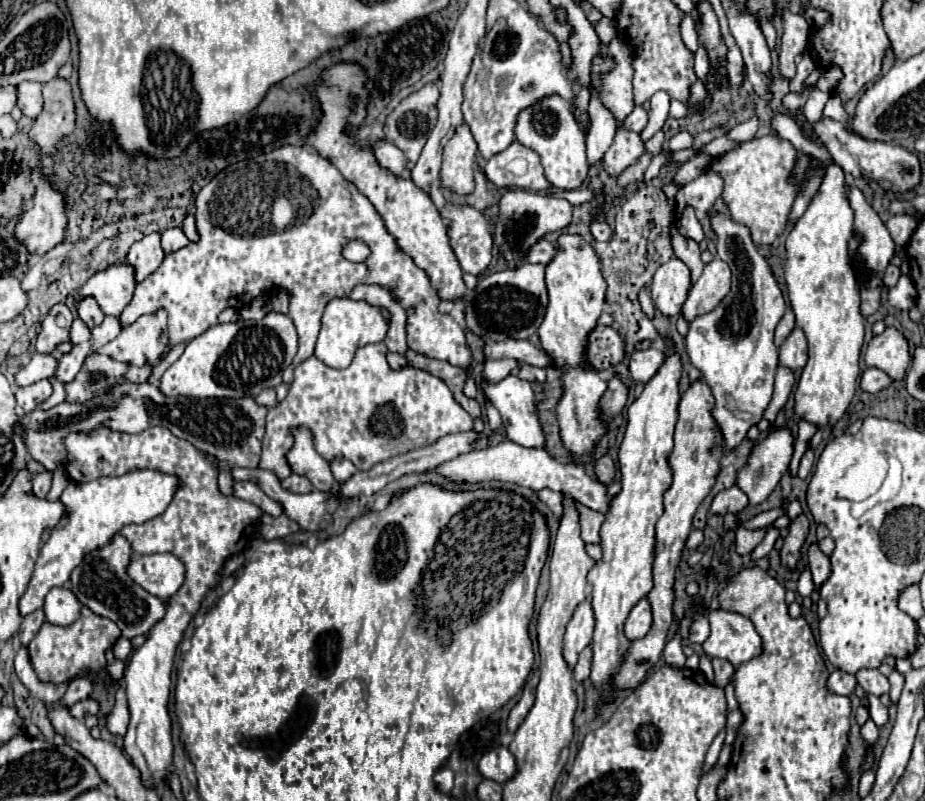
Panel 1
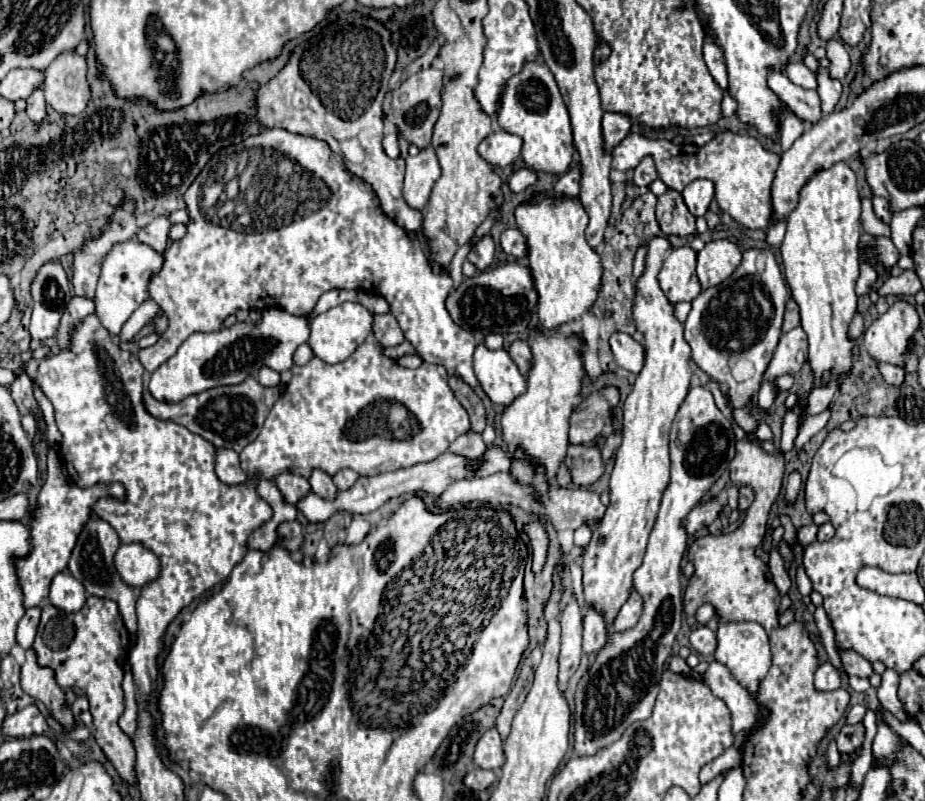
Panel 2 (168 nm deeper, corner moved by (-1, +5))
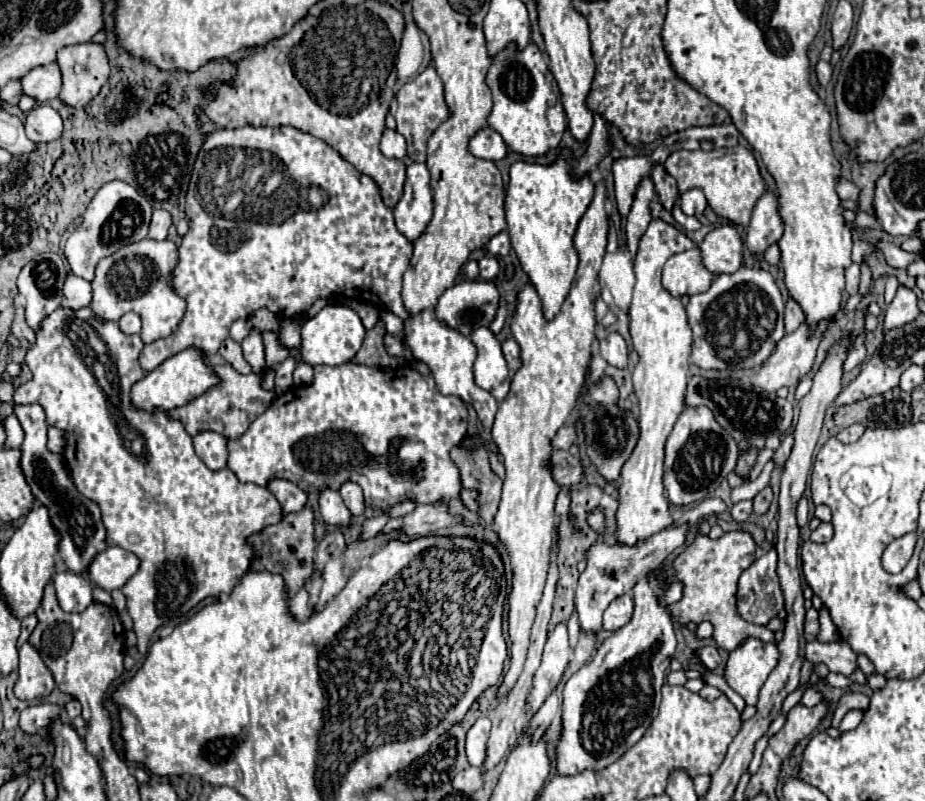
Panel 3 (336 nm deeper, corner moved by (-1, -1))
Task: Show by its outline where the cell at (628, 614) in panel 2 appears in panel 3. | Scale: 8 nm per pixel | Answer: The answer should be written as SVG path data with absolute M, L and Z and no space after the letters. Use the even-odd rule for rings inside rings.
M623 594L619 598L615 598L609 608L603 614L603 628L605 630L619 630L621 626L625 626L629 622L629 618L633 616L633 596L631 594Z

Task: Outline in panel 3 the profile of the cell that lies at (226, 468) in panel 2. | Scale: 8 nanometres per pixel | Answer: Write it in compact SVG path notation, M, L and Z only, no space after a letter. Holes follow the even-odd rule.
M203 430L197 432L193 436L193 448L197 452L197 456L211 468L211 470L221 470L227 464L227 450L225 450L225 442L227 438L211 432L211 430Z

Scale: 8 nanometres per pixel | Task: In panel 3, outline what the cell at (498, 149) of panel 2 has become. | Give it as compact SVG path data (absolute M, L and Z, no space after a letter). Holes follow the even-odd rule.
M489 126L477 130L471 140L469 140L469 152L477 158L485 158L485 160L501 160L507 154L507 146L503 142L503 138Z

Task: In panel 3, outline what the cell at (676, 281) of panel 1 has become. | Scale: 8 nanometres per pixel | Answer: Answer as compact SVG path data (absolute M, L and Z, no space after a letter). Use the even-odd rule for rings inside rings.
M697 246L671 256L663 268L663 286L673 296L701 294L711 286L713 278L715 274L703 266Z

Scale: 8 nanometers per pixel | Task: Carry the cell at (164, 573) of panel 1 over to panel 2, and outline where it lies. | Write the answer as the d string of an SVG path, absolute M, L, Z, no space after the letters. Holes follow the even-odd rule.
M121 544L115 554L115 568L129 586L141 590L159 578L161 560L143 544Z

